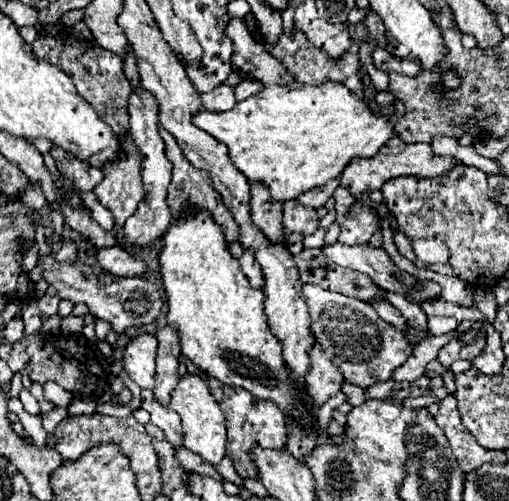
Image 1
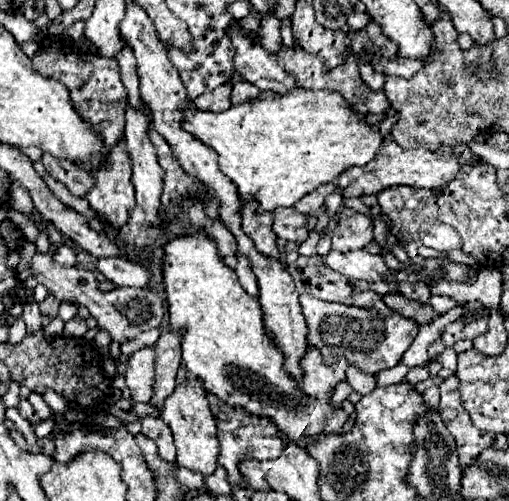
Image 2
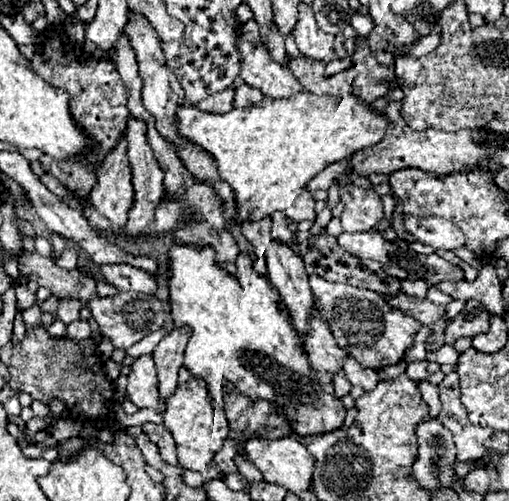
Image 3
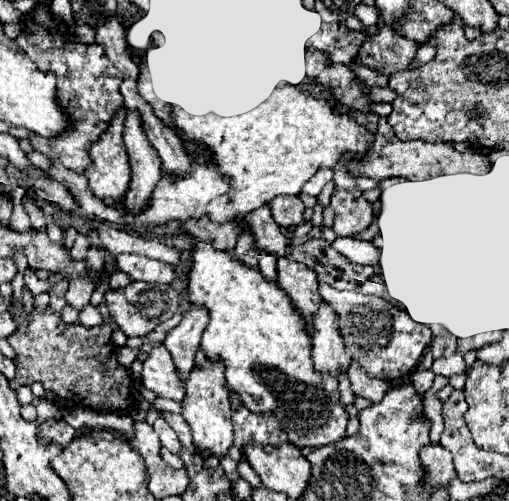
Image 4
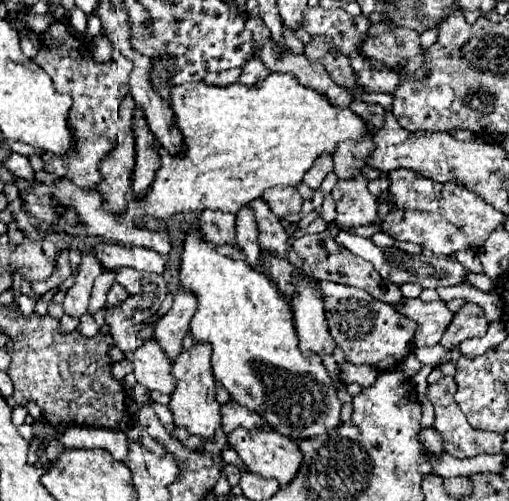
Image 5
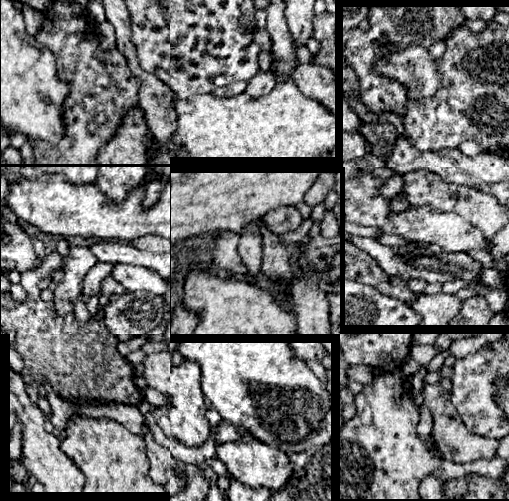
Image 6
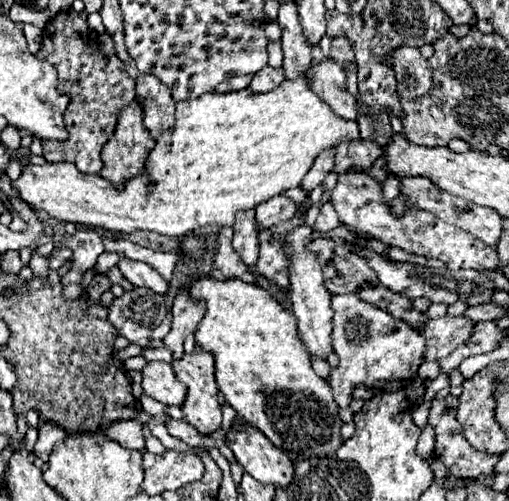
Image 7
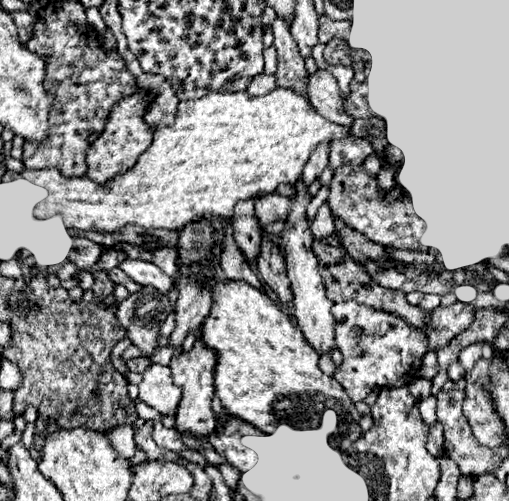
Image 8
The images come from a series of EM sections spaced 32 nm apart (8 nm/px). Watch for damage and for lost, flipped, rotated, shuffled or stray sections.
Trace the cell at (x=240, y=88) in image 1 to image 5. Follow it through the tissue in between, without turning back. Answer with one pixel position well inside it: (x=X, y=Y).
(x=256, y=71)

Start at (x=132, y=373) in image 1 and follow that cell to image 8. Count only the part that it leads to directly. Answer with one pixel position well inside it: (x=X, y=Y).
(x=156, y=386)

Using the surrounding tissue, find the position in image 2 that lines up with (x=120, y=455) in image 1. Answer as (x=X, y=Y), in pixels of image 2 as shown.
(x=111, y=465)

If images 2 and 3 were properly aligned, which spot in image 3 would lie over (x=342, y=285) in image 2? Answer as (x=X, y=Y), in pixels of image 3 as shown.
(x=351, y=266)

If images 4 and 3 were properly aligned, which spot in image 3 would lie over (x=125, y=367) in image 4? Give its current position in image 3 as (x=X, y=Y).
(x=112, y=380)

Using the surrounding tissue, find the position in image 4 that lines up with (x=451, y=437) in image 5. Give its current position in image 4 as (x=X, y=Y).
(x=459, y=459)

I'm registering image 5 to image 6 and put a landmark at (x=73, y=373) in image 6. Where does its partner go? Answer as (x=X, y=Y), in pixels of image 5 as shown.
(x=63, y=401)

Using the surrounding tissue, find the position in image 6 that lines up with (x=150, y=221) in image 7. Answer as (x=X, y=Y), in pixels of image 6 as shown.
(x=151, y=224)

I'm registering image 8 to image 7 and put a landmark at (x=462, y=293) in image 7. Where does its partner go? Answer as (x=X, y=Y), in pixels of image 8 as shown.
(x=454, y=281)

